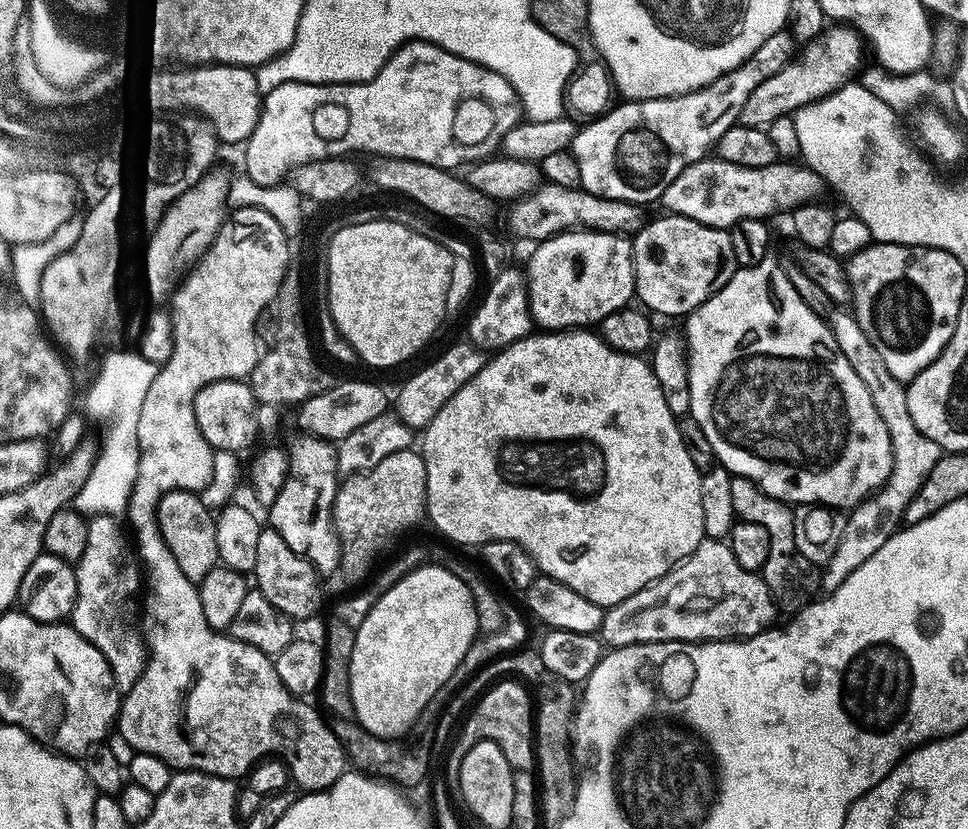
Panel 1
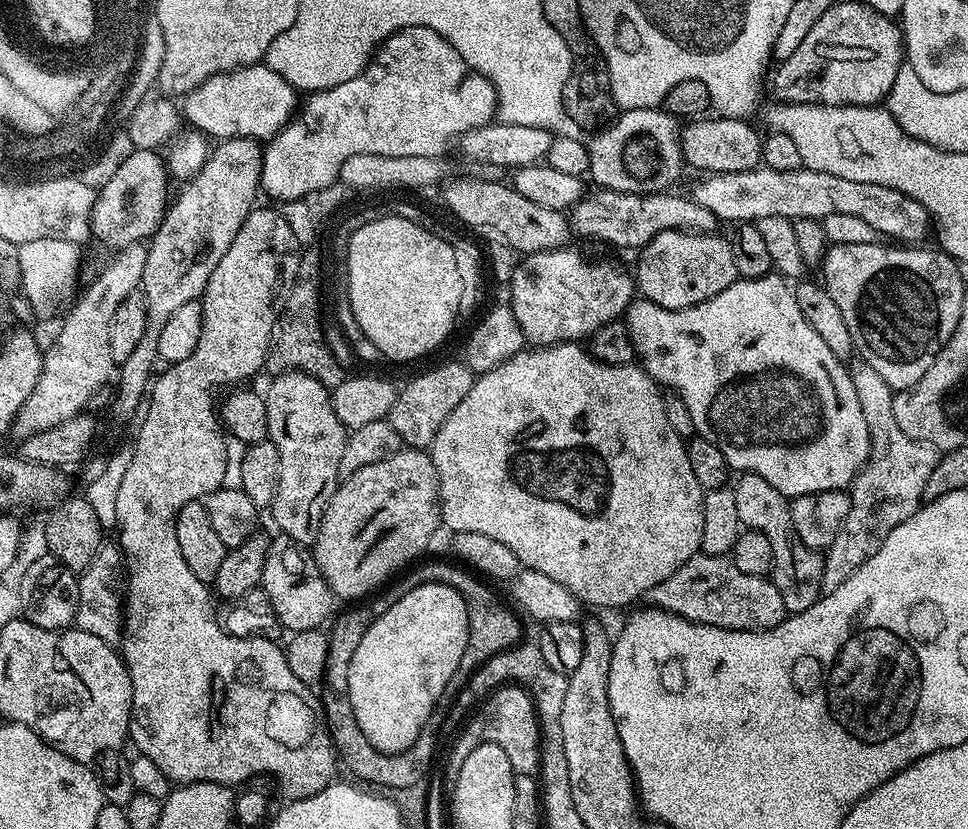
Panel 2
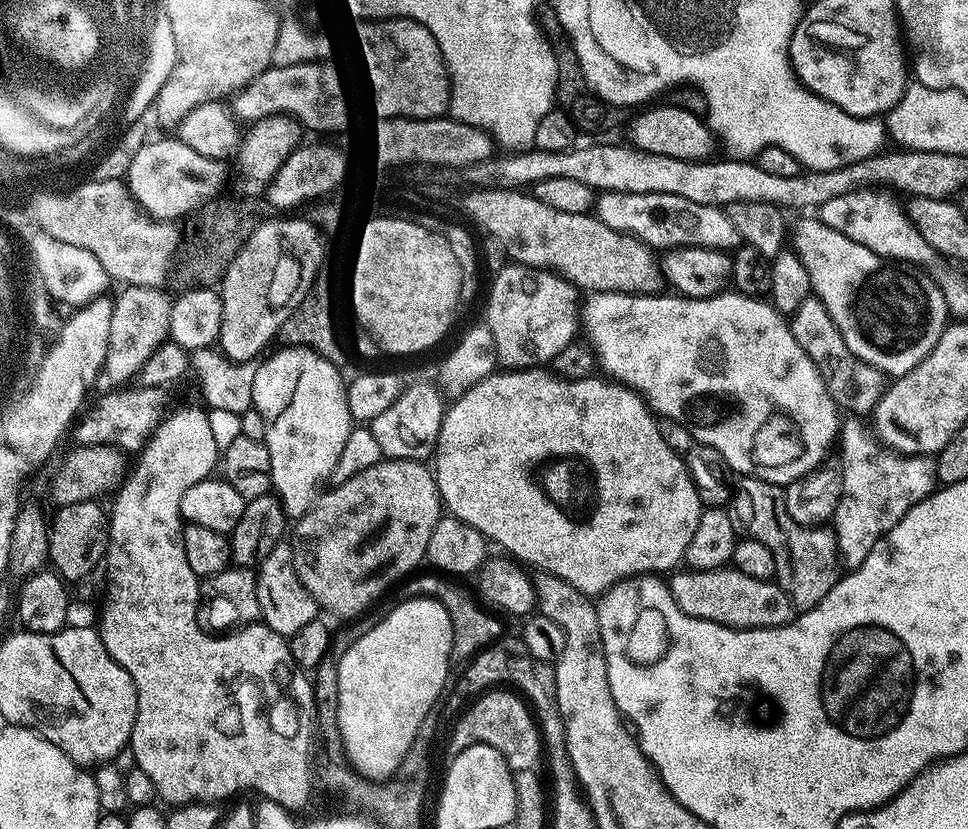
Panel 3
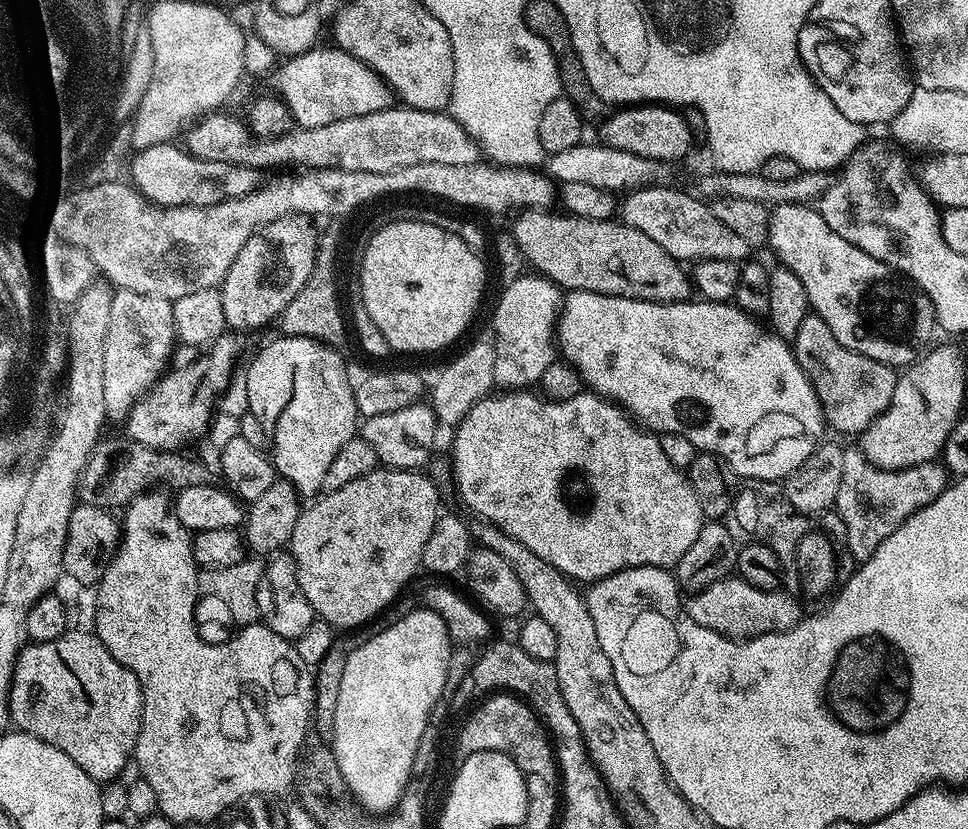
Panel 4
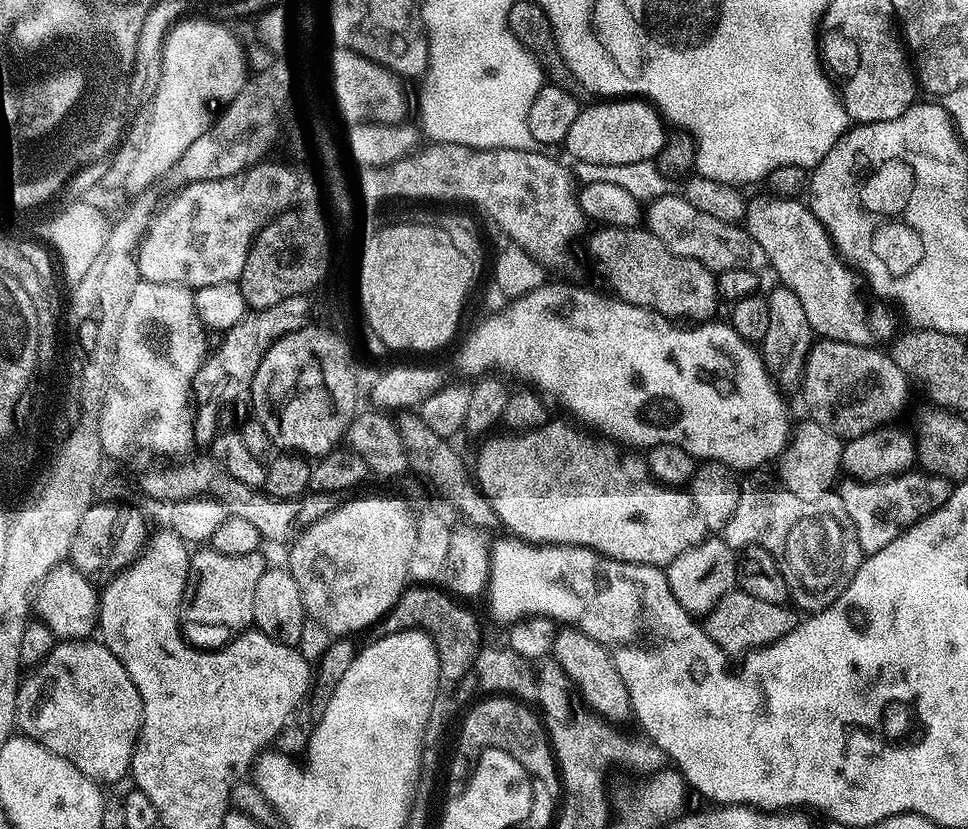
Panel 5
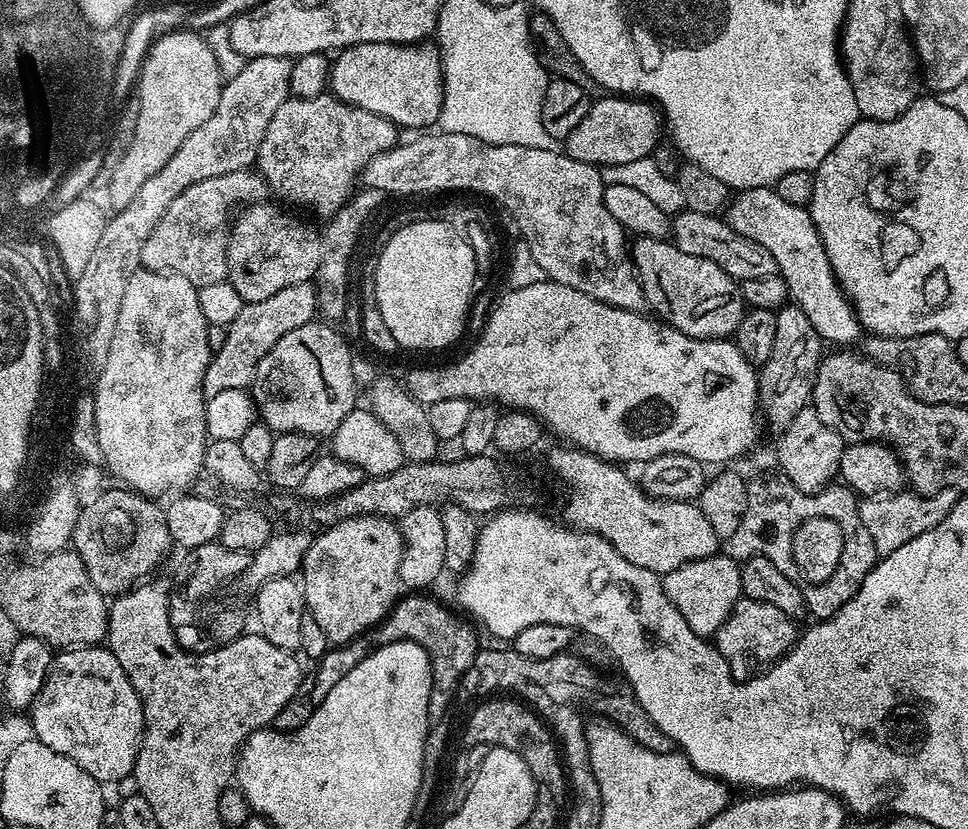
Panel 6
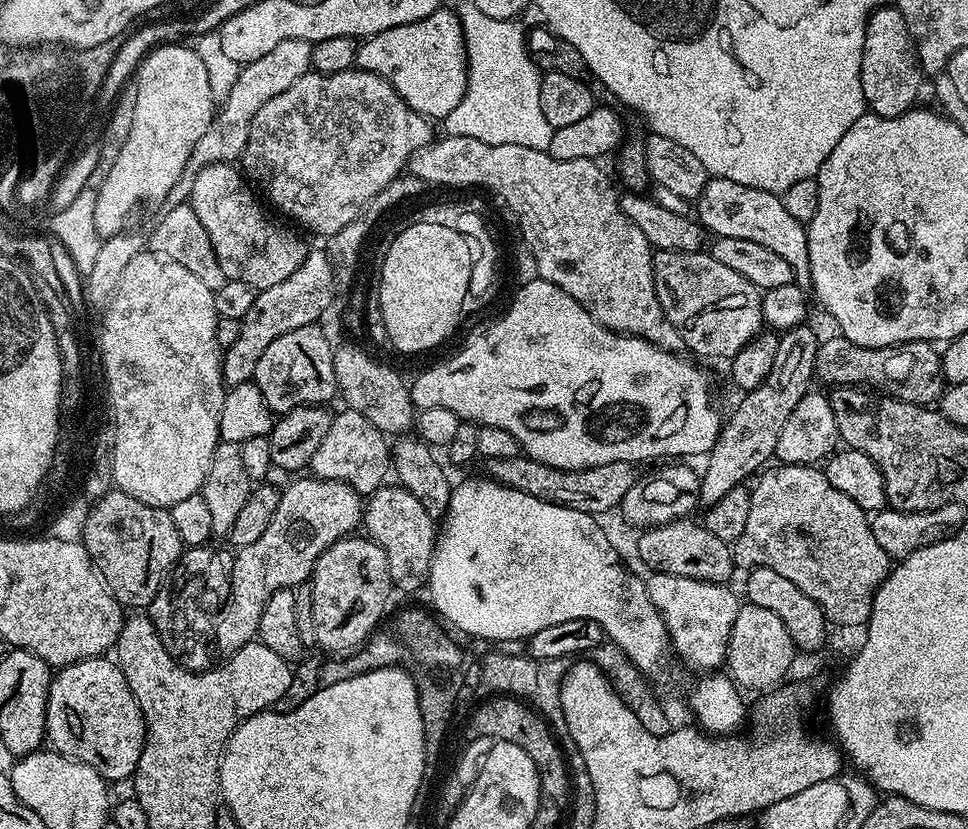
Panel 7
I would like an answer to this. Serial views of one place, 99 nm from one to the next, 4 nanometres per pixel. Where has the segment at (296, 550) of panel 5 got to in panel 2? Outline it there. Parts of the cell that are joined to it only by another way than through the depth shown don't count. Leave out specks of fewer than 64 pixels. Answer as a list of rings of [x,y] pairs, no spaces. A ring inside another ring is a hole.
[[[404,446],[398,454],[390,454],[383,462],[362,466],[362,470],[339,481],[320,520],[316,543],[311,545],[310,552],[333,597],[356,600],[367,592],[375,593],[400,572],[399,568],[407,569],[413,563],[411,560],[431,542],[436,527],[439,529],[441,524],[440,483],[431,455],[425,449]]]

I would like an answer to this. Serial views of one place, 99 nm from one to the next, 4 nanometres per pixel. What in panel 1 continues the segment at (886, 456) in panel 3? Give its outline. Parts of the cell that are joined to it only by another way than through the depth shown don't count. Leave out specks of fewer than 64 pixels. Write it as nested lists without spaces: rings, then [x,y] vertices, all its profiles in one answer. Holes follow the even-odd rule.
[[[833,311],[830,327],[838,342],[838,350],[846,354],[846,362],[850,362],[854,374],[866,382],[866,390],[870,390],[870,398],[874,398],[874,410],[878,410],[882,422],[886,422],[892,447],[892,469],[883,486],[847,513],[846,530],[842,530],[834,558],[828,560],[826,571],[820,578],[819,591],[824,594],[838,590],[838,586],[842,586],[842,582],[846,582],[846,578],[850,578],[850,574],[862,566],[862,562],[867,562],[882,547],[882,542],[889,540],[898,531],[904,520],[906,506],[910,506],[922,482],[926,482],[930,470],[934,470],[942,455],[938,442],[930,442],[930,438],[926,438],[918,426],[914,426],[914,418],[910,418],[910,406],[906,406],[908,390],[905,381],[894,378],[894,374],[886,370],[886,362],[882,362],[870,338],[862,334],[862,326],[858,326],[851,311]]]

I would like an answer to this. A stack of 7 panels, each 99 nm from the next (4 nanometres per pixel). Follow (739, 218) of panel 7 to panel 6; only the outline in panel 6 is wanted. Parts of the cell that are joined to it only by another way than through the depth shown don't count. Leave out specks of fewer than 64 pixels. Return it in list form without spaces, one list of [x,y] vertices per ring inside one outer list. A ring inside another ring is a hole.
[[[771,187],[746,188],[729,199],[726,219],[730,227],[742,234],[742,238],[758,242],[758,246],[773,256],[778,275],[788,283],[791,303],[810,318],[810,326],[818,330],[821,341],[828,343],[829,340],[832,346],[852,346],[861,339],[860,320],[840,289],[807,207],[799,208],[790,206],[790,202],[782,202]]]

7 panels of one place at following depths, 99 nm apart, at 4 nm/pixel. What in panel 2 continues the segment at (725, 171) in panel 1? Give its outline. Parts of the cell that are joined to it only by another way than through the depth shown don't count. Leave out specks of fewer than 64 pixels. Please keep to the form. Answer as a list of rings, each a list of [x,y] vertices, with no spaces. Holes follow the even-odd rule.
[[[763,166],[752,168],[748,172],[714,172],[699,177],[701,180],[690,190],[691,199],[698,206],[706,206],[717,221],[736,220],[735,222],[755,222],[762,218],[781,216],[787,220],[818,220],[830,214],[854,214],[854,218],[862,218],[862,222],[874,226],[881,237],[894,242],[920,242],[924,235],[930,232],[930,217],[926,206],[906,194],[893,188],[878,186],[870,182],[854,182],[850,178],[838,178],[838,174],[826,174],[809,168],[798,170],[770,170]]]

